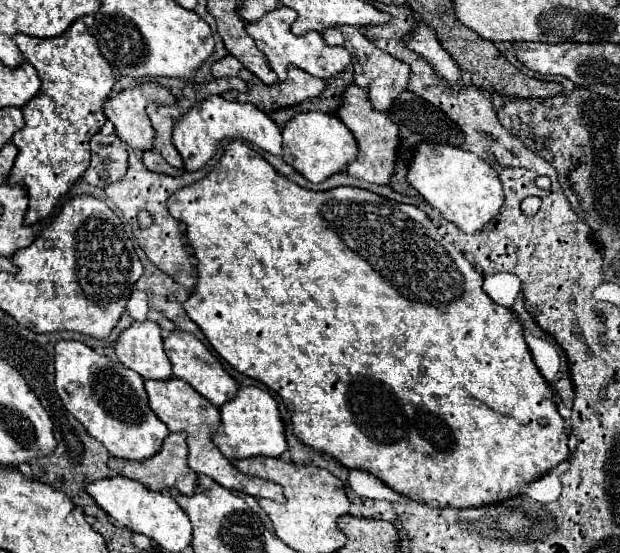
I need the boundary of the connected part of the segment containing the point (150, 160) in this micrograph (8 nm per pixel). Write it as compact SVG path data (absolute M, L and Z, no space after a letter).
M155 149L143 151L143 163L145 163L145 167L149 167L151 171L157 171L157 173L167 173L167 175L179 175L179 173L183 173L183 171L171 167L161 155L155 153Z

